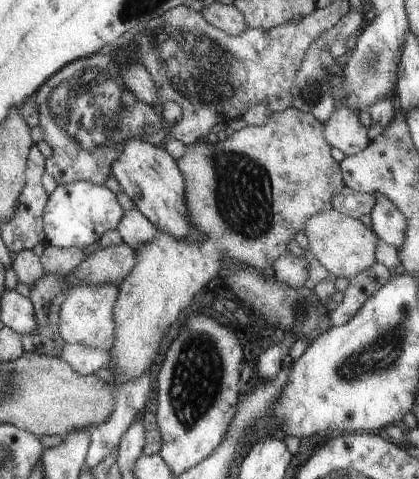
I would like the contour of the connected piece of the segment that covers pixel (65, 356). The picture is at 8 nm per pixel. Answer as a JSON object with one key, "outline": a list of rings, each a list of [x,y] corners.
{"outline":[[[69,343],[64,344],[62,353],[57,358],[74,364],[77,372],[83,376],[94,374],[98,369],[108,368],[112,361],[112,355],[104,349],[92,349],[92,347]]]}

